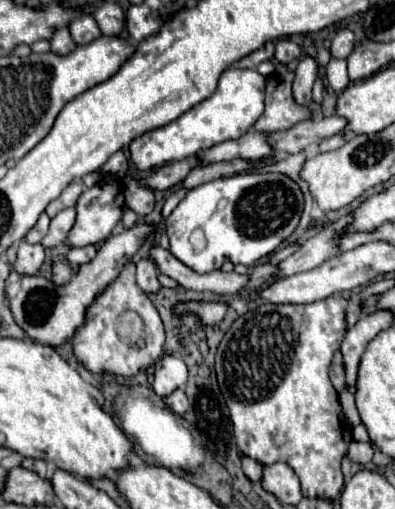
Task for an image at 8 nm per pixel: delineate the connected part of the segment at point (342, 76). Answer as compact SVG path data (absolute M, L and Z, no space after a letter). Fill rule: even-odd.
M331 59L327 65L327 81L333 87L333 91L341 93L349 85L347 77L347 61L345 59Z

